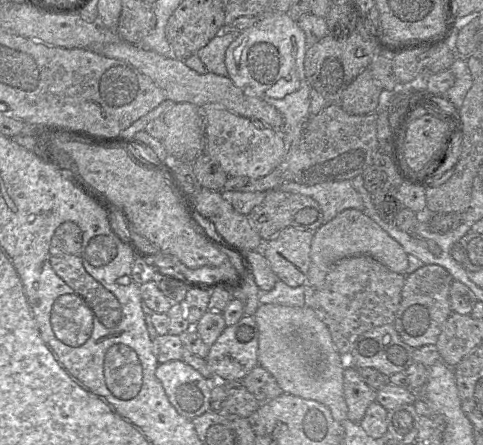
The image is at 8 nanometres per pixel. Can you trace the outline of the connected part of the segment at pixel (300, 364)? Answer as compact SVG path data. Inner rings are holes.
M260 304L254 314L258 326L258 365L276 380L283 393L311 399L327 406L335 422L347 418L343 370L350 363L336 349L330 331L311 307ZM325 362L322 372L308 373L312 363Z

